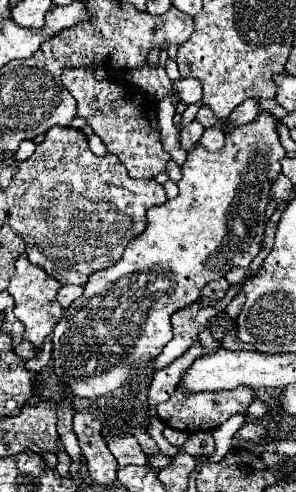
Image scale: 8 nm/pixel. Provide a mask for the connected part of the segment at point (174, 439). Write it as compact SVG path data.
M165 427L163 435L165 435L165 439L167 439L171 445L175 445L175 447L181 447L181 445L187 441L187 433L177 431L177 429L171 429L171 427Z

